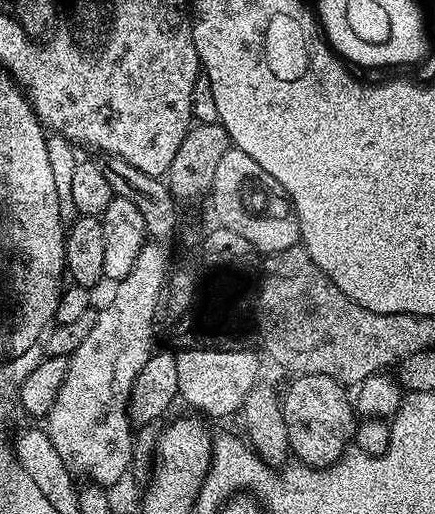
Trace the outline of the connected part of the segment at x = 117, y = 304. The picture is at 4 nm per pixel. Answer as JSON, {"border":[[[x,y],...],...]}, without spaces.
{"border":[[[148,241],[141,253],[137,253],[137,262],[133,264],[132,271],[114,284],[115,292],[112,293],[107,308],[99,311],[89,337],[85,337],[85,342],[67,359],[65,381],[61,381],[61,389],[53,401],[53,409],[49,409],[45,417],[49,441],[53,441],[53,449],[57,449],[61,461],[65,461],[72,476],[84,475],[87,478],[84,480],[104,489],[120,480],[129,471],[131,459],[133,460],[136,436],[133,434],[131,414],[127,411],[129,393],[133,389],[133,381],[137,381],[137,373],[141,373],[141,365],[145,365],[145,361],[149,361],[153,354],[151,338],[155,335],[155,314],[159,309],[161,311],[161,300],[168,285],[166,253],[162,246]]]}

